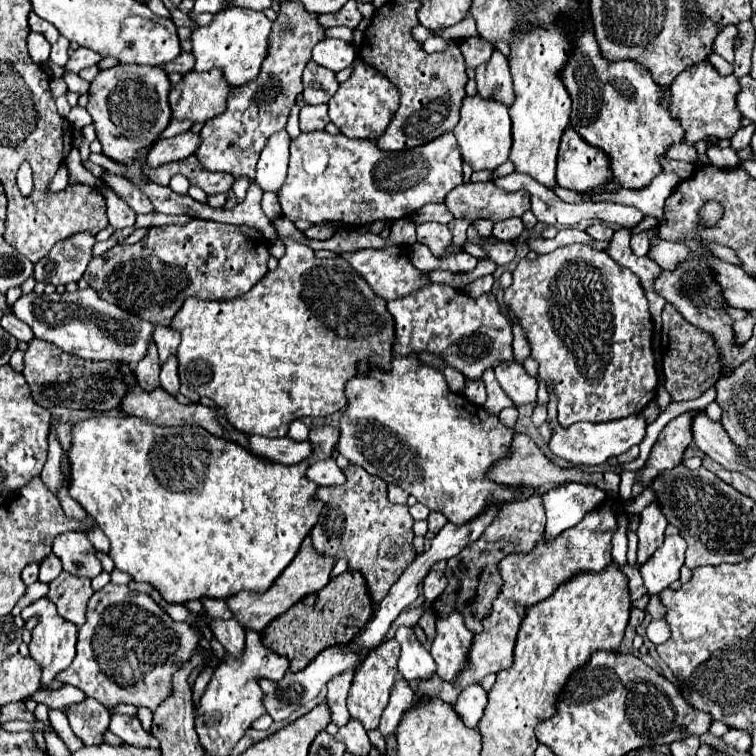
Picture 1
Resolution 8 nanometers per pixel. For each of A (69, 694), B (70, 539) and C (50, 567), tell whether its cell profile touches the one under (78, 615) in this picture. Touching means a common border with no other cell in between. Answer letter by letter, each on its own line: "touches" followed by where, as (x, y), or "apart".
A: apart
B: touches (76, 576)
C: touches (56, 578)

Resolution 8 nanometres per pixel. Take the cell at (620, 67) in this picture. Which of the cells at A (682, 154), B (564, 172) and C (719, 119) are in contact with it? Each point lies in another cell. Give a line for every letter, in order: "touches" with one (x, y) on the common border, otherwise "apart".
A: touches (672, 145)
B: touches (600, 151)
C: touches (675, 117)

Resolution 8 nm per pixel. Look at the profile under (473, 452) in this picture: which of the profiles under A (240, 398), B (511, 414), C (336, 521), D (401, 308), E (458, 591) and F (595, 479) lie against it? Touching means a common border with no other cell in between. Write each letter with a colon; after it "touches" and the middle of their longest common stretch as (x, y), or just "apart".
A: touches (358, 372)
B: touches (503, 424)
C: touches (370, 472)
D: touches (405, 356)
E: touches (518, 500)
F: touches (500, 460)

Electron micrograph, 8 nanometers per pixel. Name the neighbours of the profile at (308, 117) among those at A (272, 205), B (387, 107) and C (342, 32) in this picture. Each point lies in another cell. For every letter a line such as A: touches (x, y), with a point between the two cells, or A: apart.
A: apart
B: touches (327, 113)
C: apart

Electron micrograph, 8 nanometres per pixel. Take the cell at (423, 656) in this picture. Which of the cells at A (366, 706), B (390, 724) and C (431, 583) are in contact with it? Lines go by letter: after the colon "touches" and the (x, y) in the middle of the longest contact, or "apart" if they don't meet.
A: touches (399, 655)
B: touches (403, 677)
C: apart

